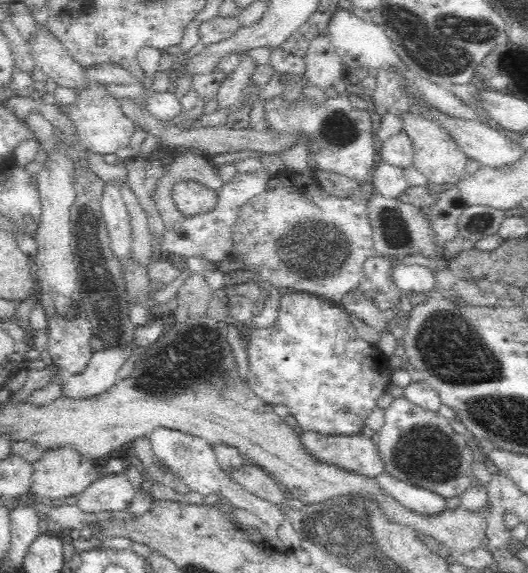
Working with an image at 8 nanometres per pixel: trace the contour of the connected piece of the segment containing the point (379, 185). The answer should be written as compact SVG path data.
M379 159L373 172L370 188L375 188L377 193L386 199L398 200L400 195L410 188L410 183L406 181L404 171Z

